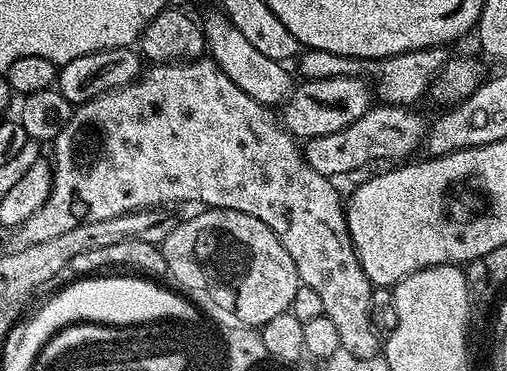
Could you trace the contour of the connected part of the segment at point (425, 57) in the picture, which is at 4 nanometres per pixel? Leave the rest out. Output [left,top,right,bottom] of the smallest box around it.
[298,47,446,106]

